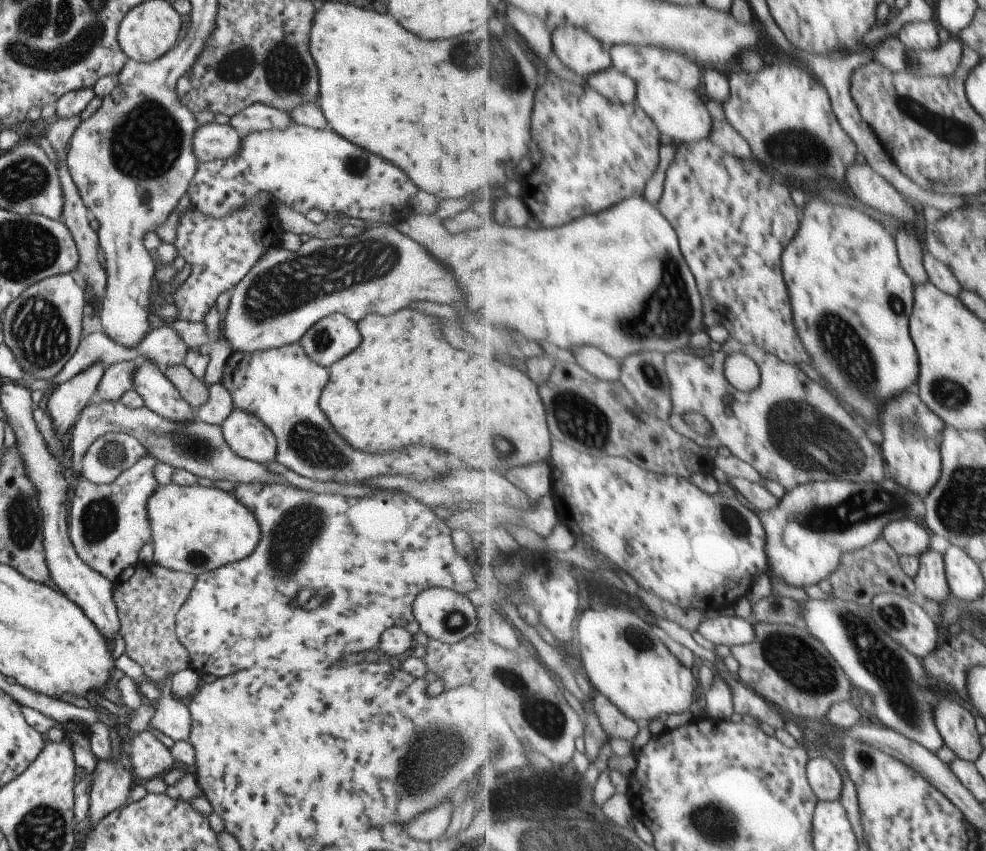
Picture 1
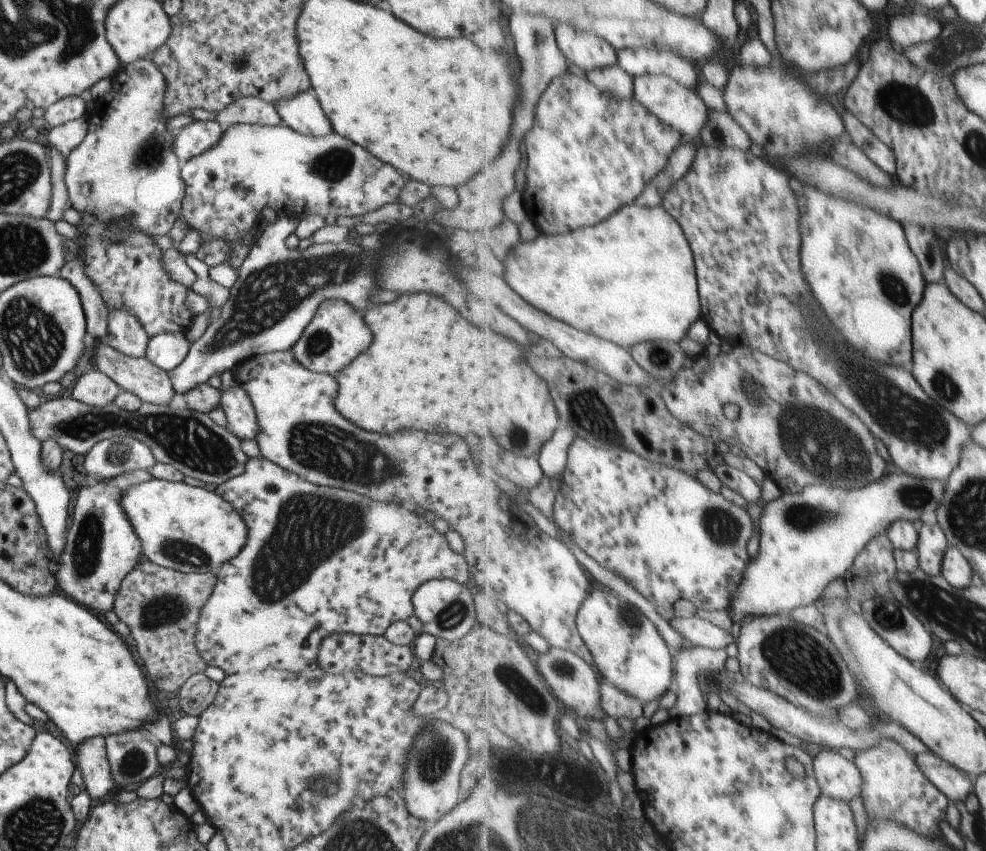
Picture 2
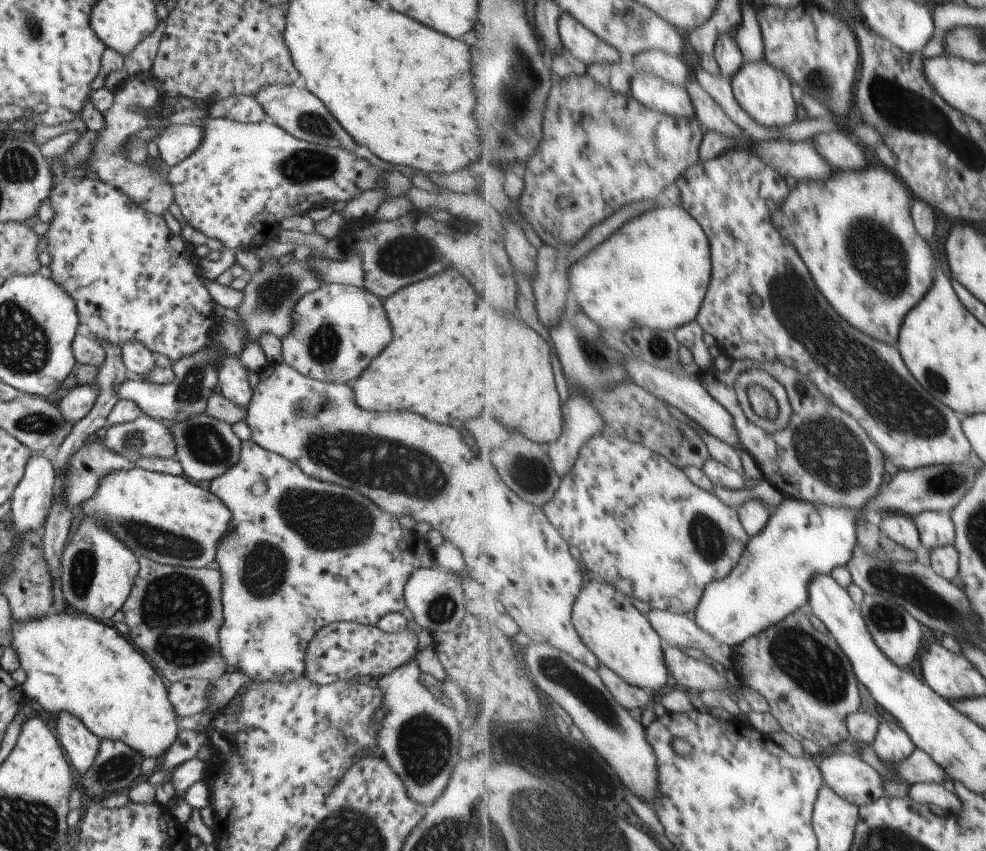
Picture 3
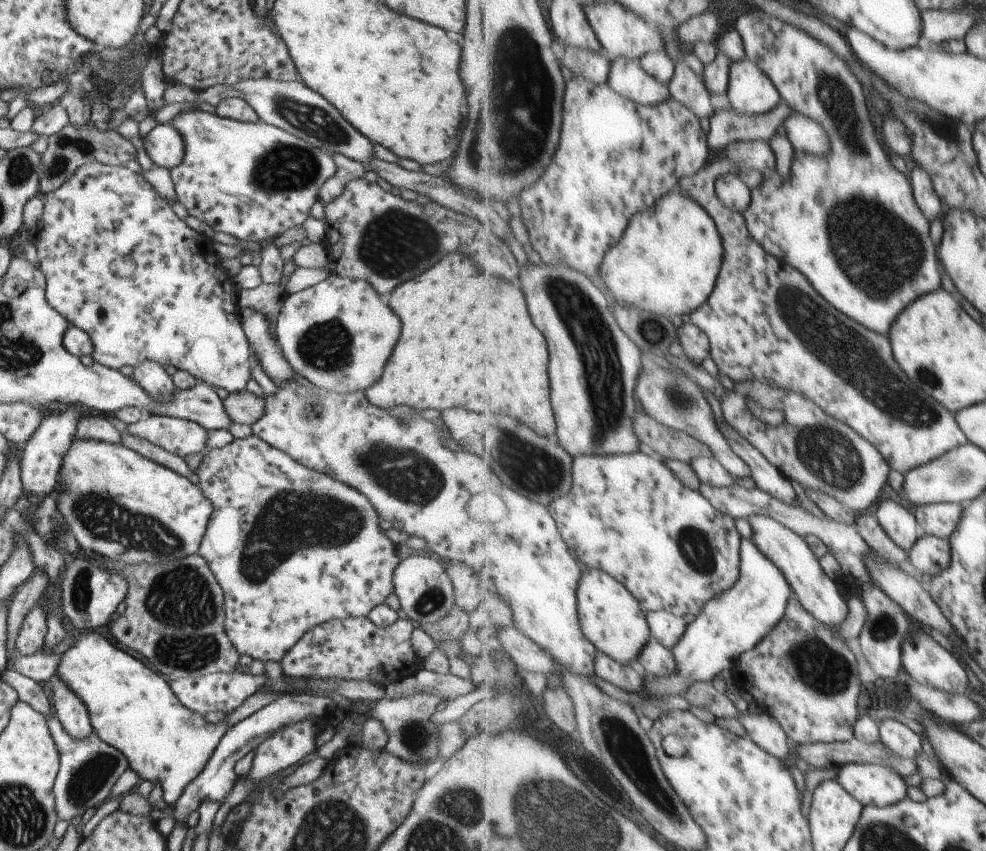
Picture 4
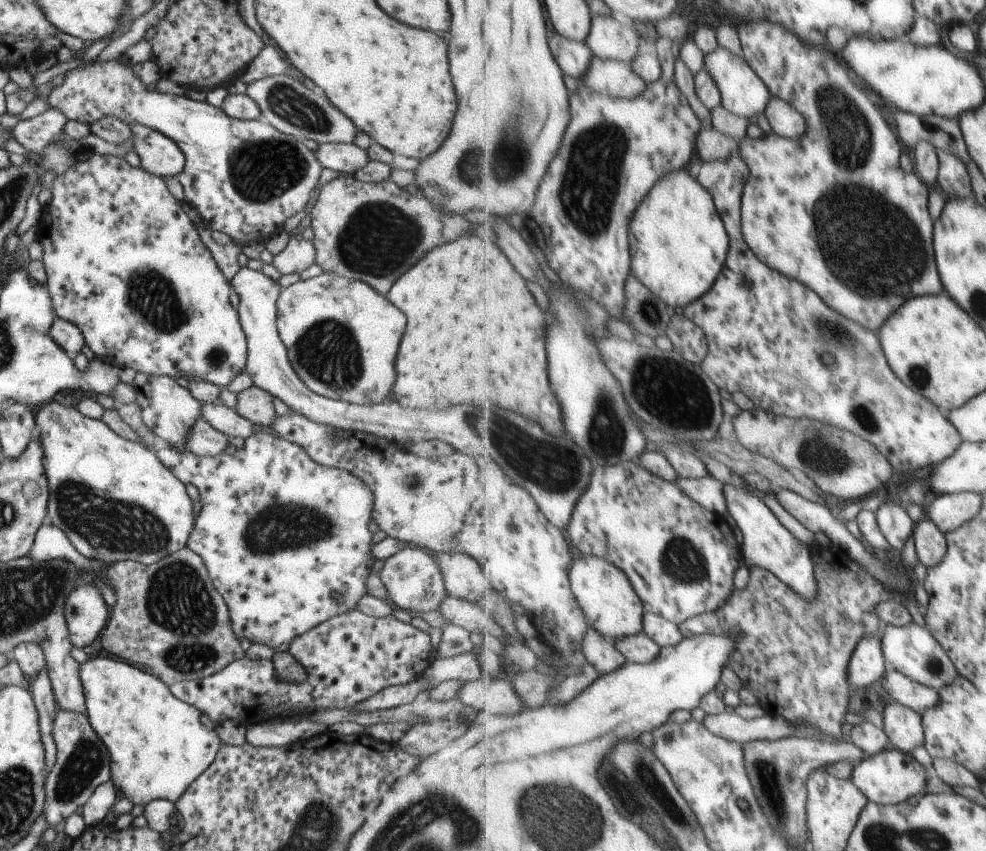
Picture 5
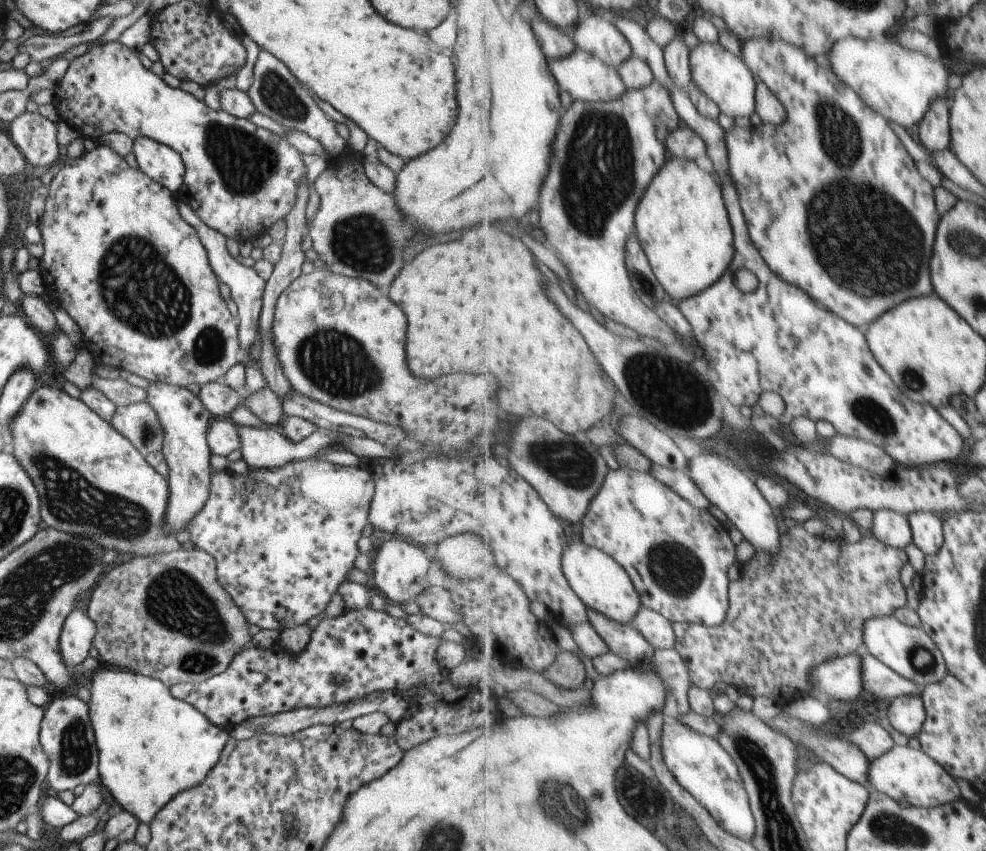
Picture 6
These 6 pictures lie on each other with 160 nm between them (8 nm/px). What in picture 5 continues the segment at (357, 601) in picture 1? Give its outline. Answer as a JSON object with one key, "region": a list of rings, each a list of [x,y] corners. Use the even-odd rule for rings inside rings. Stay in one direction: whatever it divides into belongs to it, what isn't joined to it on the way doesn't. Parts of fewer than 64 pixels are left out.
{"region":[[[268,429],[253,433],[244,440],[244,443],[241,450],[235,451],[234,456],[225,453],[219,453],[215,456],[178,453],[171,447],[167,448],[167,446],[159,448],[154,453],[159,462],[168,468],[178,481],[183,484],[191,484],[197,489],[199,510],[197,510],[197,516],[194,518],[192,529],[189,531],[186,547],[201,557],[213,588],[221,595],[226,604],[230,625],[235,636],[238,640],[248,638],[250,643],[266,644],[271,648],[277,648],[281,644],[289,644],[295,637],[316,627],[324,620],[356,608],[357,601],[366,593],[365,578],[370,571],[371,564],[375,561],[371,556],[372,534],[367,531],[367,523],[371,519],[370,514],[372,512],[372,492],[352,472],[321,466],[313,462],[301,447],[287,442]],[[335,596],[341,597],[339,602],[335,600]]]}

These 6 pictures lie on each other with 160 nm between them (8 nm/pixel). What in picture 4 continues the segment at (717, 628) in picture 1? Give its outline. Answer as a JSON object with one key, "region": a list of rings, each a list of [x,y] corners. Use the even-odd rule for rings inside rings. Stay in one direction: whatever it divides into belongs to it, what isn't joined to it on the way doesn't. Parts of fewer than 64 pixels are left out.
{"region":[[[649,611],[647,615],[652,636],[667,648],[672,649],[685,634],[689,619],[667,611]]]}

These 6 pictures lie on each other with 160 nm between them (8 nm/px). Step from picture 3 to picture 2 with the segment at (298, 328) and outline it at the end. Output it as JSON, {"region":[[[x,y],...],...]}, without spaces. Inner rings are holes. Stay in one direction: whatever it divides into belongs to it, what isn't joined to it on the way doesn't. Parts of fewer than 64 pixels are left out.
{"region":[[[327,299],[317,306],[309,324],[305,326],[289,352],[303,368],[335,377],[353,359],[365,352],[367,346],[371,344],[371,338],[372,332],[365,324],[362,313],[350,307],[344,300]]]}

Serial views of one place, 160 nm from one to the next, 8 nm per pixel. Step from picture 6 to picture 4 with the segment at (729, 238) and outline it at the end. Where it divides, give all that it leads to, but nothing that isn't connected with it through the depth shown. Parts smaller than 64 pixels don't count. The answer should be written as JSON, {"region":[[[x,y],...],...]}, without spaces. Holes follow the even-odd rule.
{"region":[[[683,190],[669,193],[657,202],[655,208],[645,210],[633,218],[629,232],[612,247],[600,267],[601,280],[610,290],[614,301],[635,305],[655,314],[675,320],[677,316],[689,319],[712,295],[724,262],[724,240],[712,214],[701,203]]]}

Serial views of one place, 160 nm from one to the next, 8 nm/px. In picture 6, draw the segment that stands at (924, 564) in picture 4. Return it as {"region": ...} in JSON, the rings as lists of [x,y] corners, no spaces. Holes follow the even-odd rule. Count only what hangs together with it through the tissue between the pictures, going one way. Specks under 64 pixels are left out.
{"region":[[[919,511],[907,517],[912,525],[913,543],[925,556],[937,554],[945,540],[941,518],[931,511]]]}

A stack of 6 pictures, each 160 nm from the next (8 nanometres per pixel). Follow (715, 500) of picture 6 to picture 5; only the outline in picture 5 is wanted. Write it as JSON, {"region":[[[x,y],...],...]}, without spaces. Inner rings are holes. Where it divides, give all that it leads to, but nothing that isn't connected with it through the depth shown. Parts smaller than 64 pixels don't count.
{"region":[[[725,484],[724,495],[727,499],[729,515],[742,530],[744,539],[741,544],[744,553],[744,564],[750,567],[761,567],[775,573],[785,584],[795,589],[808,601],[816,599],[818,585],[814,574],[812,546],[805,545],[797,540],[773,514],[773,510],[761,500],[760,493],[756,493],[747,485],[744,488],[735,488]]]}

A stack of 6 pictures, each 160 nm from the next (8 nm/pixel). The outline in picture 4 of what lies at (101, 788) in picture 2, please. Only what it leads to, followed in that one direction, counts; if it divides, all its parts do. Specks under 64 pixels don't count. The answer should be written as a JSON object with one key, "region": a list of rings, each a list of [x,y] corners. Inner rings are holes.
{"region":[[[51,675],[48,683],[52,692],[53,710],[63,730],[73,738],[82,739],[91,734],[92,726],[85,705],[57,676]]]}

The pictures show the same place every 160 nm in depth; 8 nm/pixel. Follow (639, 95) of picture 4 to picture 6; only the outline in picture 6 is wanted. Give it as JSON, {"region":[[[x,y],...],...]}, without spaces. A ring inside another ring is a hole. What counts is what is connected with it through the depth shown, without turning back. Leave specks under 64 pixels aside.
{"region":[[[579,48],[570,55],[558,59],[548,59],[548,63],[561,90],[565,90],[571,96],[572,102],[611,102],[623,96],[628,89],[620,77],[618,67],[609,66],[600,58]]]}

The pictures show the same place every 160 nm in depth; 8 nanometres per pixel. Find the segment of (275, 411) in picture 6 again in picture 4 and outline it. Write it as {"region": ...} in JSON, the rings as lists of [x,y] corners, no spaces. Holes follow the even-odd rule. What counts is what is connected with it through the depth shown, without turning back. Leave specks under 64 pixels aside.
{"region":[[[246,388],[239,392],[229,393],[222,403],[231,423],[252,425],[263,416],[263,398],[255,396]]]}

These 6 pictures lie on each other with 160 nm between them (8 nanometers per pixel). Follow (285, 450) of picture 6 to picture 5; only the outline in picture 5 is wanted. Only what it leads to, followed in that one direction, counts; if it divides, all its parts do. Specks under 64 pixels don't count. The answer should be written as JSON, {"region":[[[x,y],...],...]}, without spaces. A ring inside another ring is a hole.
{"region":[[[221,402],[201,403],[200,418],[207,421],[215,430],[225,433],[229,438],[239,436],[245,440],[254,432],[254,424],[239,416],[237,411],[225,407]]]}

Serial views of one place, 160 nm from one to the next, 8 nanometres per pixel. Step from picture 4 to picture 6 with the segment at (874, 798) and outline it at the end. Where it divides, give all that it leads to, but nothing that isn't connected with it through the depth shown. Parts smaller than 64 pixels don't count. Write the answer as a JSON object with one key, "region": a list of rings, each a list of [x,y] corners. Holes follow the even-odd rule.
{"region":[[[896,744],[889,752],[871,762],[869,786],[888,794],[896,801],[931,808],[955,803],[963,798],[956,777],[922,748],[915,750],[908,745]]]}

